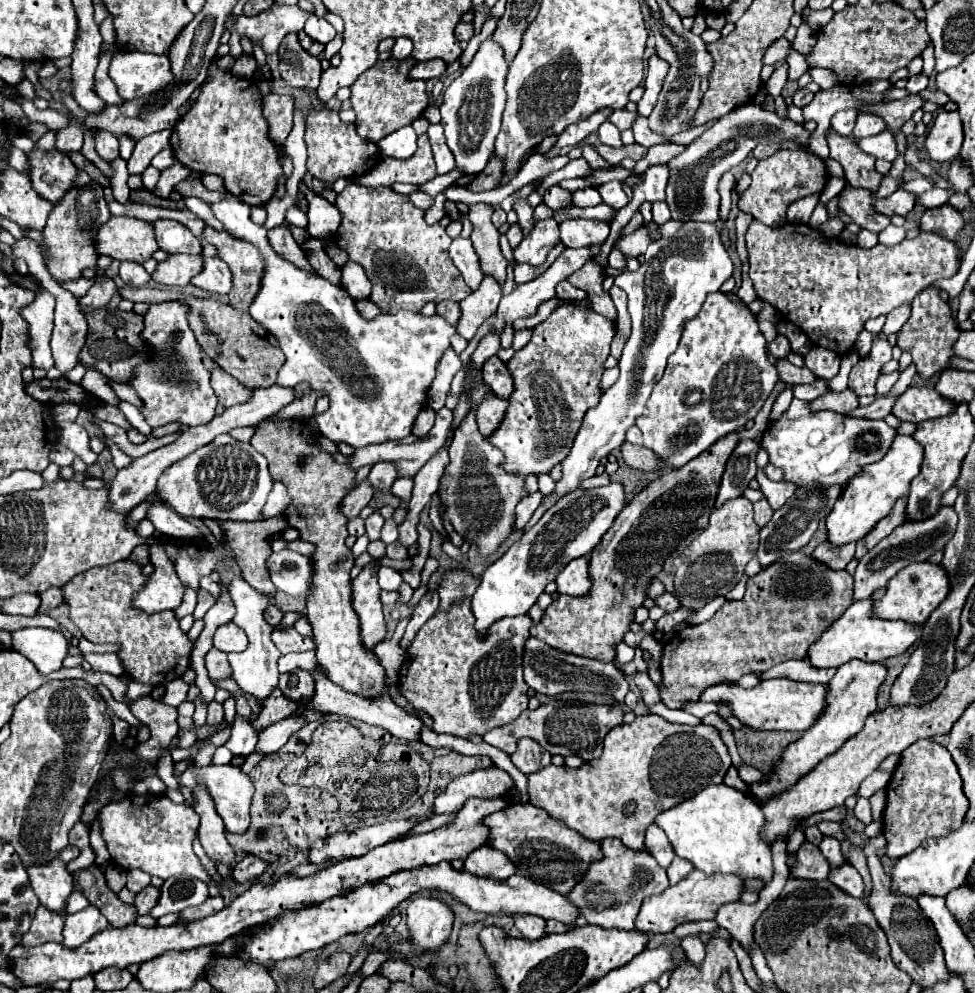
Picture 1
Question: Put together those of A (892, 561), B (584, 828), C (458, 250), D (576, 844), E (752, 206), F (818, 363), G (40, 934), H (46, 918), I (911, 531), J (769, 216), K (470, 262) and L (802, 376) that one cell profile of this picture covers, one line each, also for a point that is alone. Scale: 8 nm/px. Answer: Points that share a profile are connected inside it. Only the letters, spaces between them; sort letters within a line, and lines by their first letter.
A I
B
C K
D
E J
F
G H
L

